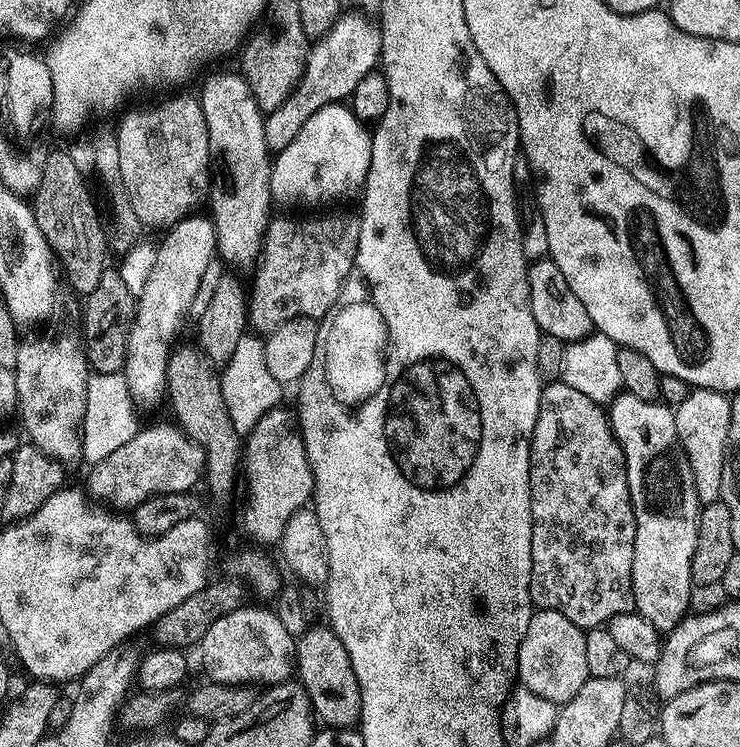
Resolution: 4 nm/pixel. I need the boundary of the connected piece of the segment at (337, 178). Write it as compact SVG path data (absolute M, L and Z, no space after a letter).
M347 103L322 106L318 114L313 114L306 126L298 130L298 138L286 146L286 150L275 153L270 174L270 190L273 201L280 204L332 204L335 200L344 200L351 192L359 193L363 189L372 157L372 137L369 129L353 114Z

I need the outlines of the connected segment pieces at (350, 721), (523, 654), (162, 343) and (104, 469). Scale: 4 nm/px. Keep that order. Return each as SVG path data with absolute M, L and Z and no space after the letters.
M309 626L294 640L294 672L306 690L312 711L321 725L329 728L351 728L360 718L360 687L350 666L350 654L342 646L342 638L327 626Z
M542 608L533 611L518 650L519 683L542 698L550 698L550 702L557 706L570 702L589 677L584 634L585 629L574 626L574 622L570 622L566 614L558 614L558 610Z
M193 214L179 220L163 233L164 241L156 244L154 266L138 293L123 374L129 384L129 394L140 404L148 404L165 393L168 355L174 347L170 340L180 323L186 320L190 302L194 302L194 294L198 294L198 282L202 282L206 266L210 266L217 255L216 227L207 215L200 215Z
M172 422L141 427L118 450L97 459L94 464L88 472L87 487L101 501L110 503L118 510L137 508L146 502L146 498L154 498L158 494L193 491L206 472L203 449Z

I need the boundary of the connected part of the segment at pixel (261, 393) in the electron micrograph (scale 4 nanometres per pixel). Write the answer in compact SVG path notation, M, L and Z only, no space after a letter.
M244 335L242 342L234 346L232 357L223 365L219 377L220 390L230 422L242 438L248 437L254 430L254 426L258 426L258 418L262 418L262 414L266 414L281 403L282 386L270 375L270 370L266 367L264 340L259 335Z

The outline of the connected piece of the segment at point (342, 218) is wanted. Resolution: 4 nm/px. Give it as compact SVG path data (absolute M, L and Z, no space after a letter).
M332 212L329 216L308 216L305 220L295 220L292 216L280 216L269 219L268 228L264 232L264 247L261 248L258 257L258 263L255 265L256 277L253 278L252 284L250 280L250 295L248 298L248 323L251 331L256 334L267 334L273 332L278 326L282 326L291 320L314 320L319 321L325 316L336 301L340 298L340 291L344 285L344 280L350 274L352 269L352 260L356 256L356 247L358 246L358 234L360 233L360 218L359 215L351 216L348 212Z

